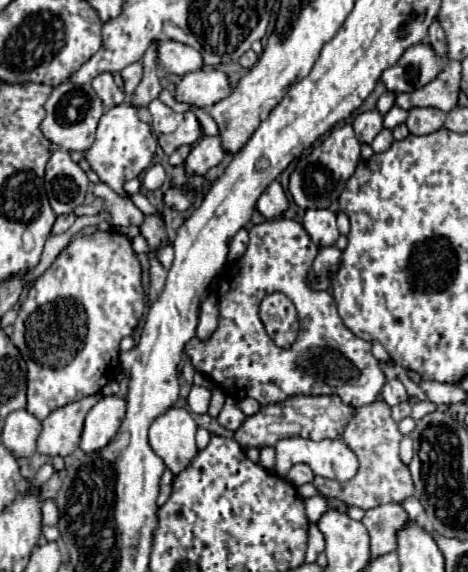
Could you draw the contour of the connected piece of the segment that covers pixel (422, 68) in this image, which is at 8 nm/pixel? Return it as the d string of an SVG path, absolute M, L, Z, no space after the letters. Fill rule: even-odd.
M417 44L405 50L399 62L383 72L381 80L389 92L413 92L433 82L441 70L443 62L433 48L429 44Z

